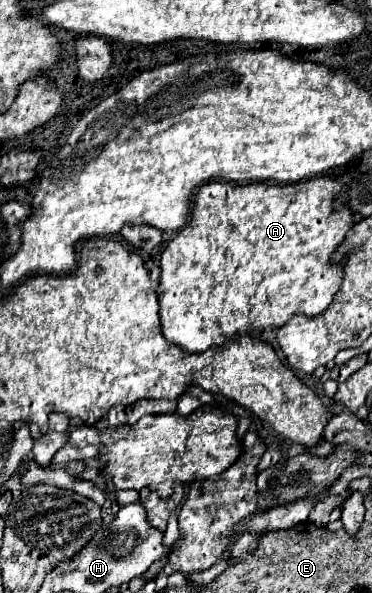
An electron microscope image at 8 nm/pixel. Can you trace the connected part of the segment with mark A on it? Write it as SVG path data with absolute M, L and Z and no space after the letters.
M314 177L308 181L300 181L294 185L270 185L270 183L250 183L250 185L230 185L228 182L212 181L208 185L202 185L196 193L196 203L192 209L190 223L174 237L160 259L160 287L158 287L158 299L160 299L160 321L162 321L162 333L164 337L184 347L187 353L203 353L209 348L218 347L232 339L234 335L258 335L268 327L282 327L290 321L294 313L302 313L308 317L316 317L322 313L330 301L334 299L334 293L338 291L342 283L342 265L330 265L330 255L336 251L336 247L344 241L346 231L354 225L354 215L340 203L336 197L346 191L346 187L340 187L332 177Z

